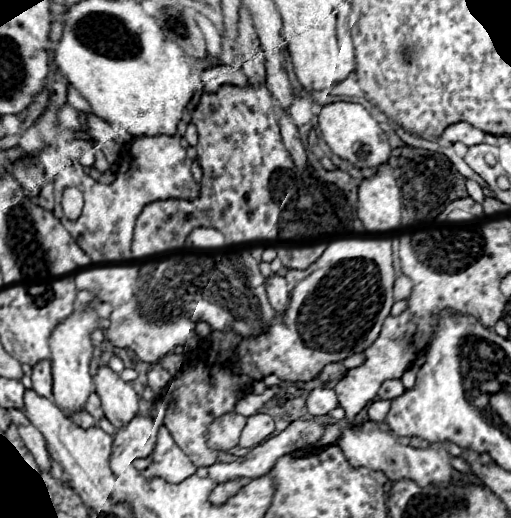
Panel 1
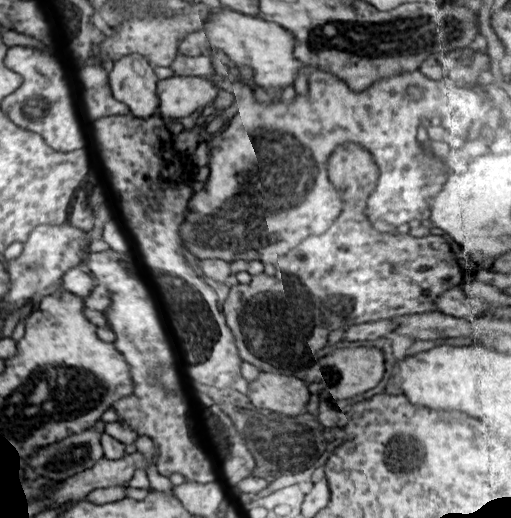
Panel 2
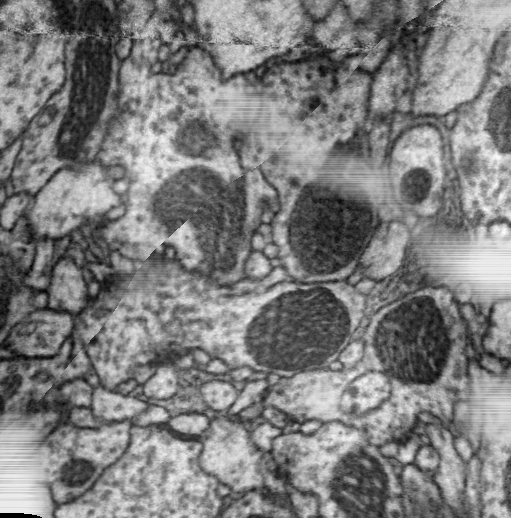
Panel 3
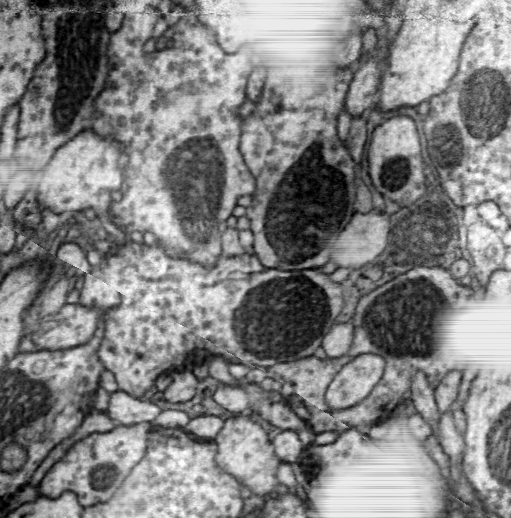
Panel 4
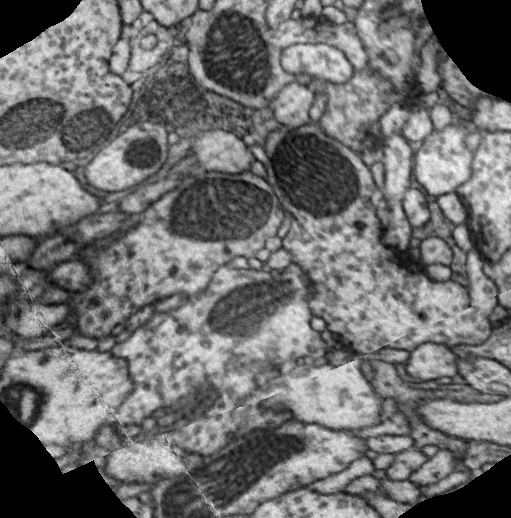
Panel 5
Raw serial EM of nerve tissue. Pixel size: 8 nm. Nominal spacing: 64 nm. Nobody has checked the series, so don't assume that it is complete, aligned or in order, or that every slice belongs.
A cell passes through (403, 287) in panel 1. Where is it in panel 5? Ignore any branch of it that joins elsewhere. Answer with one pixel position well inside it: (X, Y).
(292, 106)

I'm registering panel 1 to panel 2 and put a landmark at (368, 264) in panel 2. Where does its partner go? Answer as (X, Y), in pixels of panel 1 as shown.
(236, 175)

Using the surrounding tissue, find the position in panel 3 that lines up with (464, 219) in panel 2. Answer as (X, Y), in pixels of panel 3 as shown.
(254, 42)

